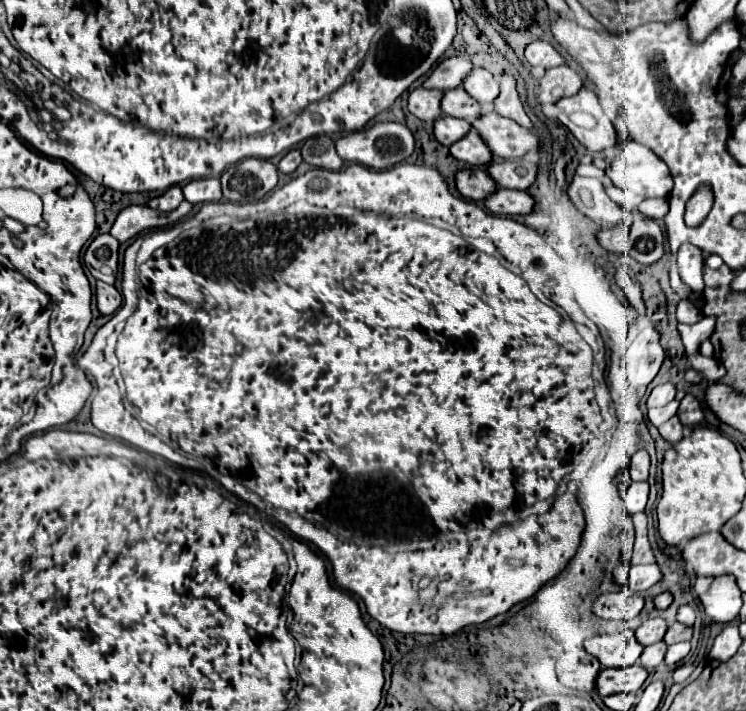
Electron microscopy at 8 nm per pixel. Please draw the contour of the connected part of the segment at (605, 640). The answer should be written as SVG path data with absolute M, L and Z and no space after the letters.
M623 633L597 635L585 641L587 653L595 655L603 667L629 667L641 655L641 645L627 641Z

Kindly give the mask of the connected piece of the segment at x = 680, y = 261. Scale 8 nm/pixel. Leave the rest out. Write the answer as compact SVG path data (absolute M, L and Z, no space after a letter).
M681 245L677 253L677 265L681 279L693 289L693 293L703 291L703 257L701 249L693 245Z

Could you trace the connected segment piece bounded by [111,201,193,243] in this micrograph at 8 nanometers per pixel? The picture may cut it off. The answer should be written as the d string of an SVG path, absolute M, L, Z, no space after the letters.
M183 201L175 211L169 211L169 213L161 213L161 211L155 211L147 205L131 205L131 207L125 207L113 227L111 227L111 235L125 243L129 239L133 239L135 235L139 235L141 231L145 229L155 229L155 227L167 227L167 225L173 225L177 223L179 219L187 217L191 213L193 205L189 201Z

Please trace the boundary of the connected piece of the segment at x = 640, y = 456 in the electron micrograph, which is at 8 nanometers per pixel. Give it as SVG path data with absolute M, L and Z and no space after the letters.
M645 449L631 457L631 477L633 481L647 481L649 477L649 453Z

